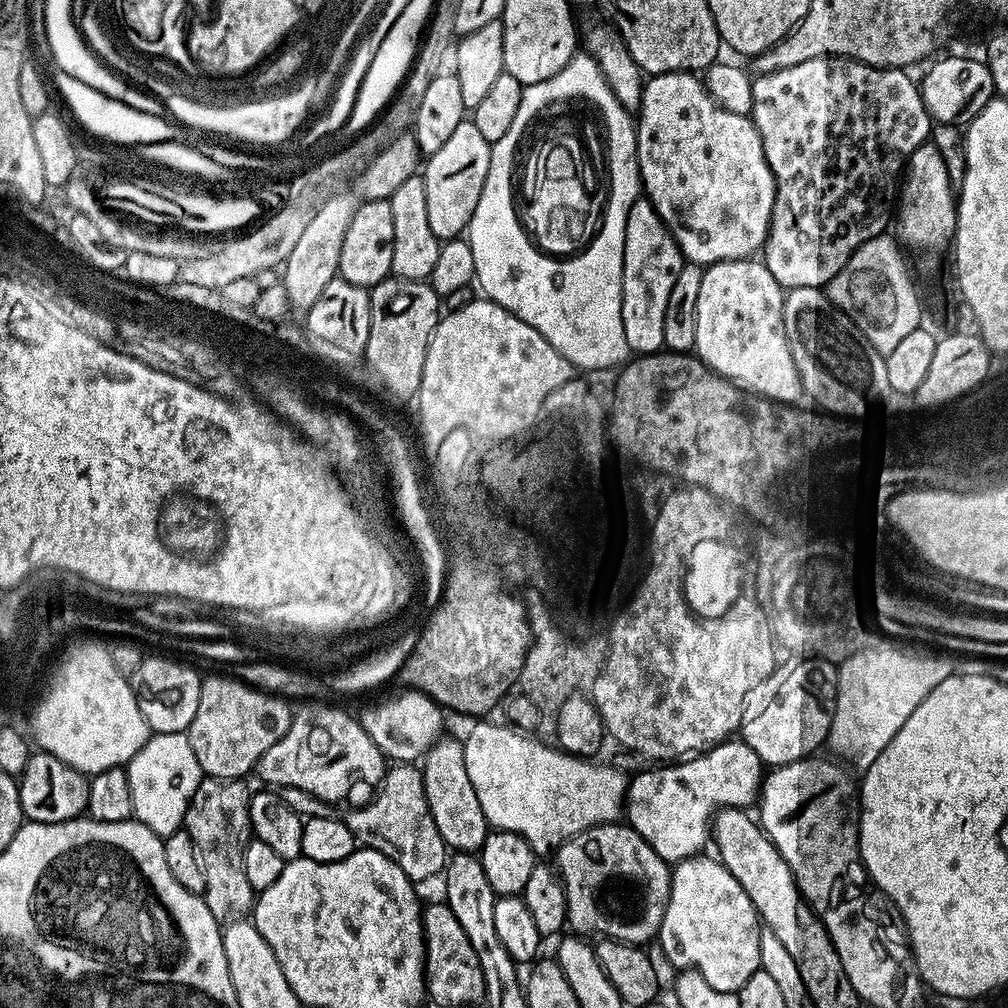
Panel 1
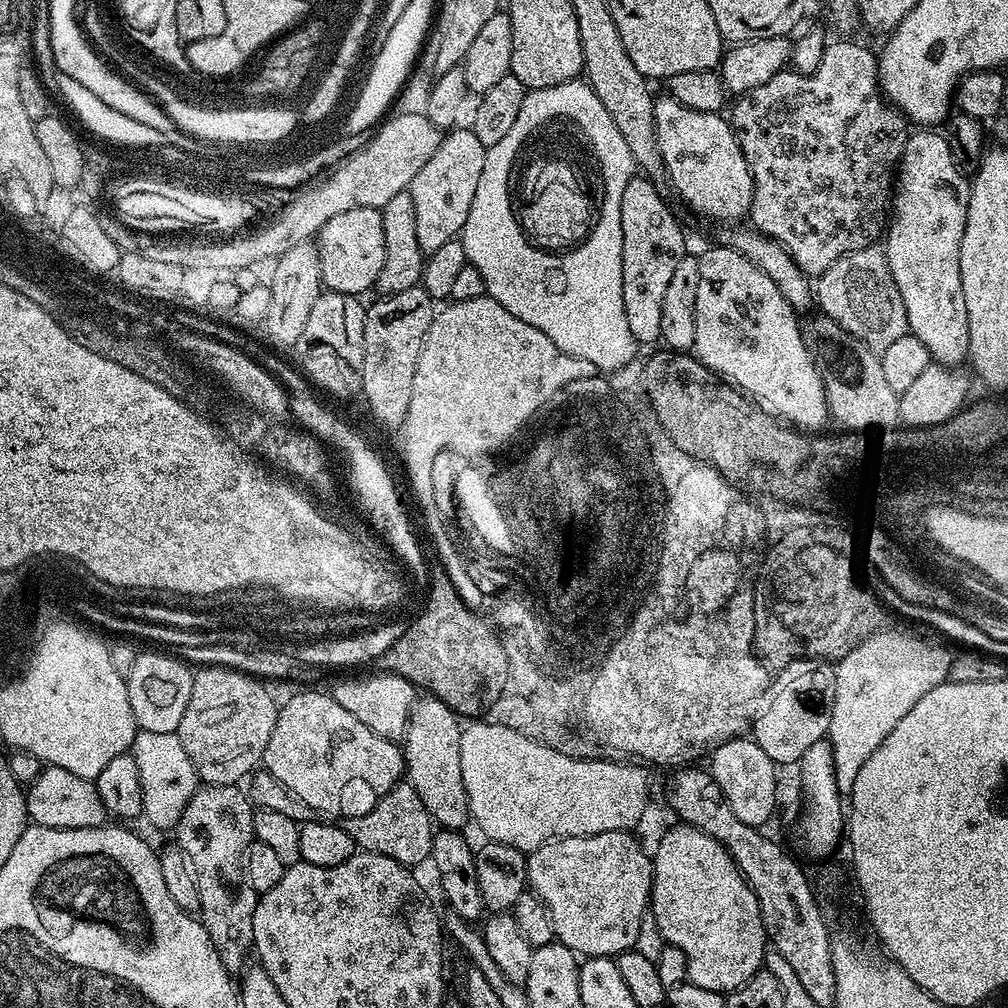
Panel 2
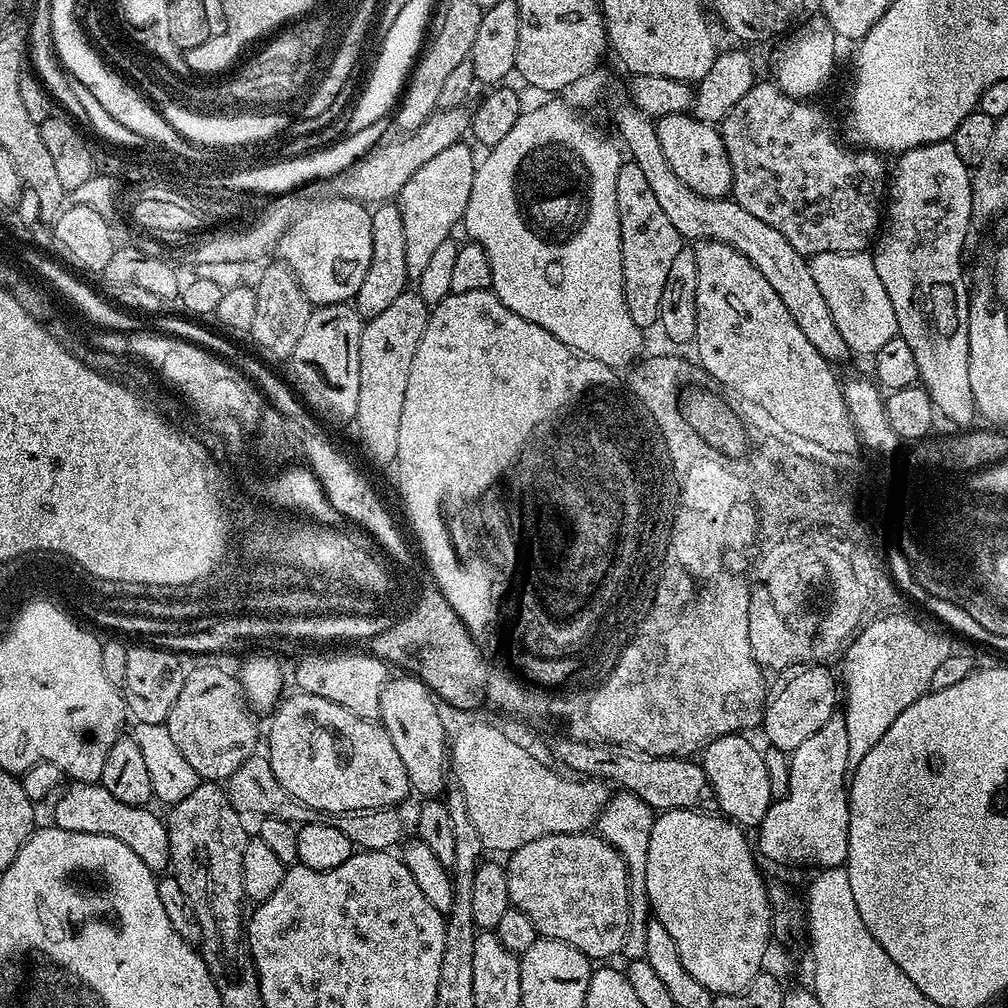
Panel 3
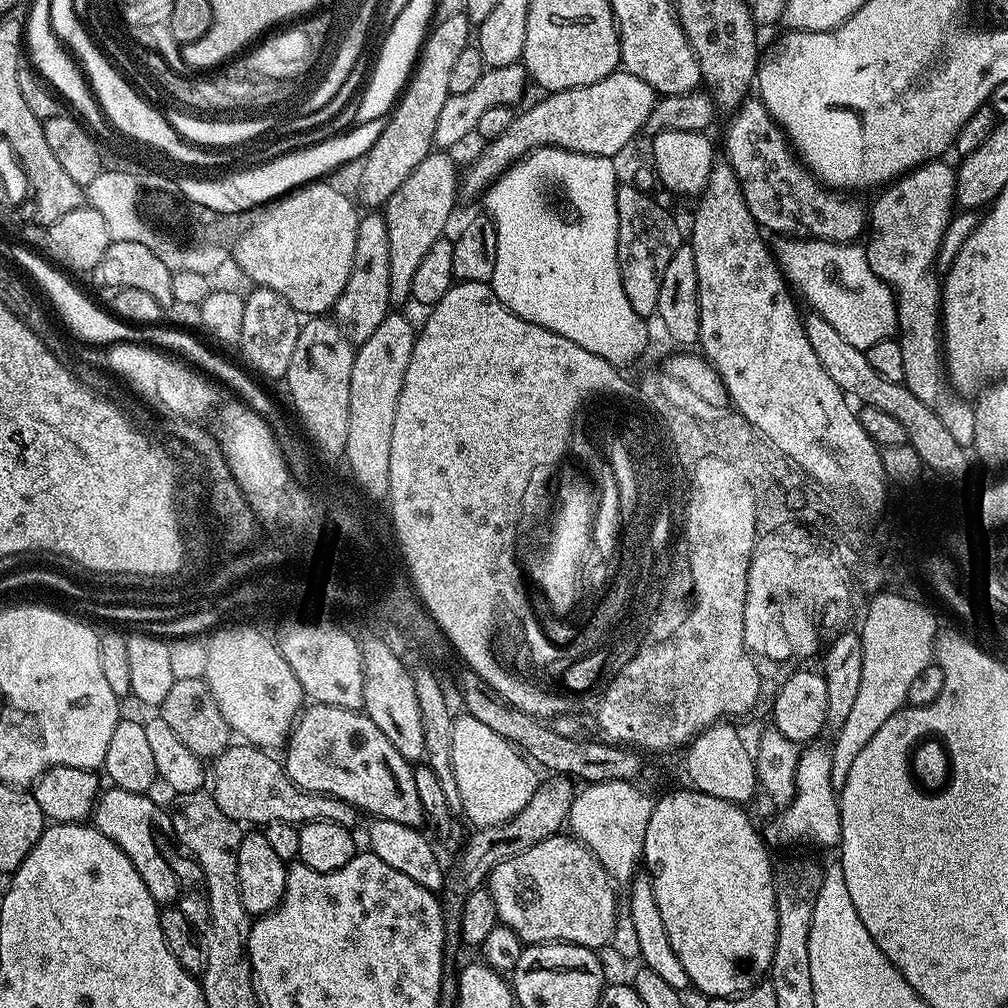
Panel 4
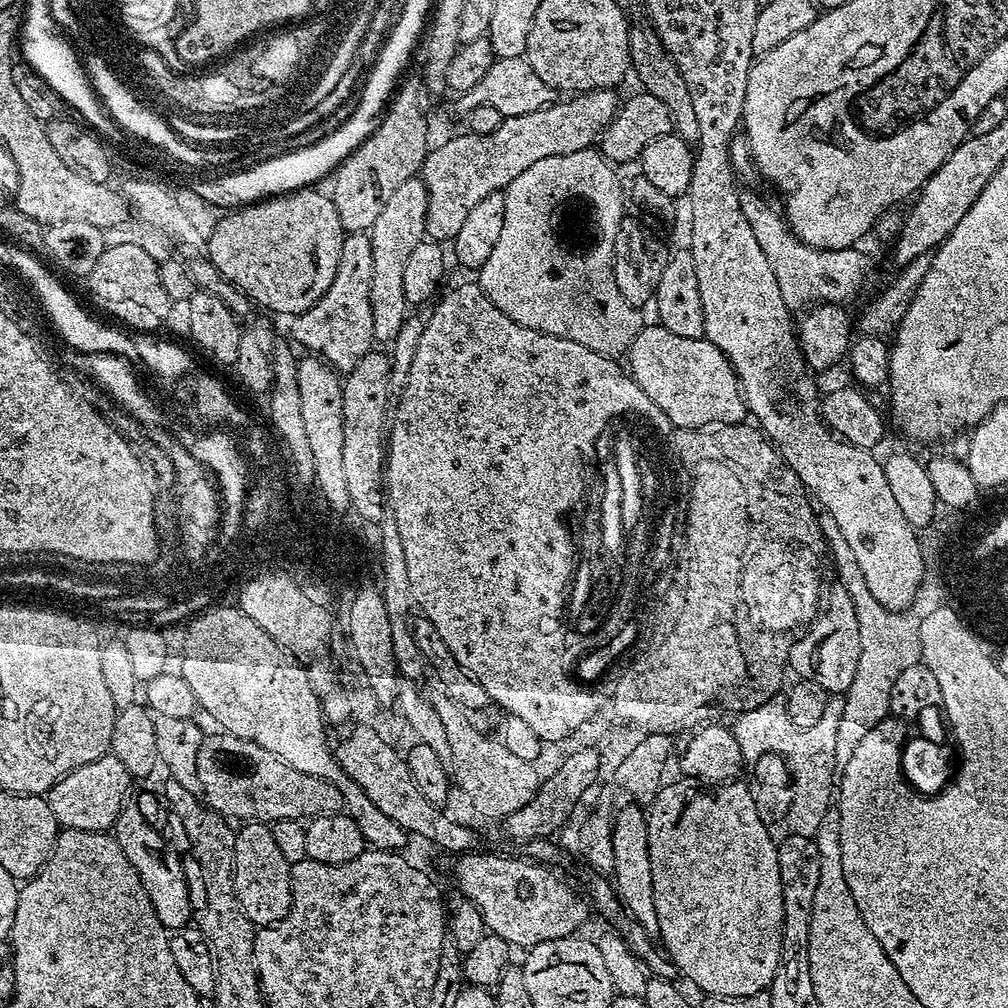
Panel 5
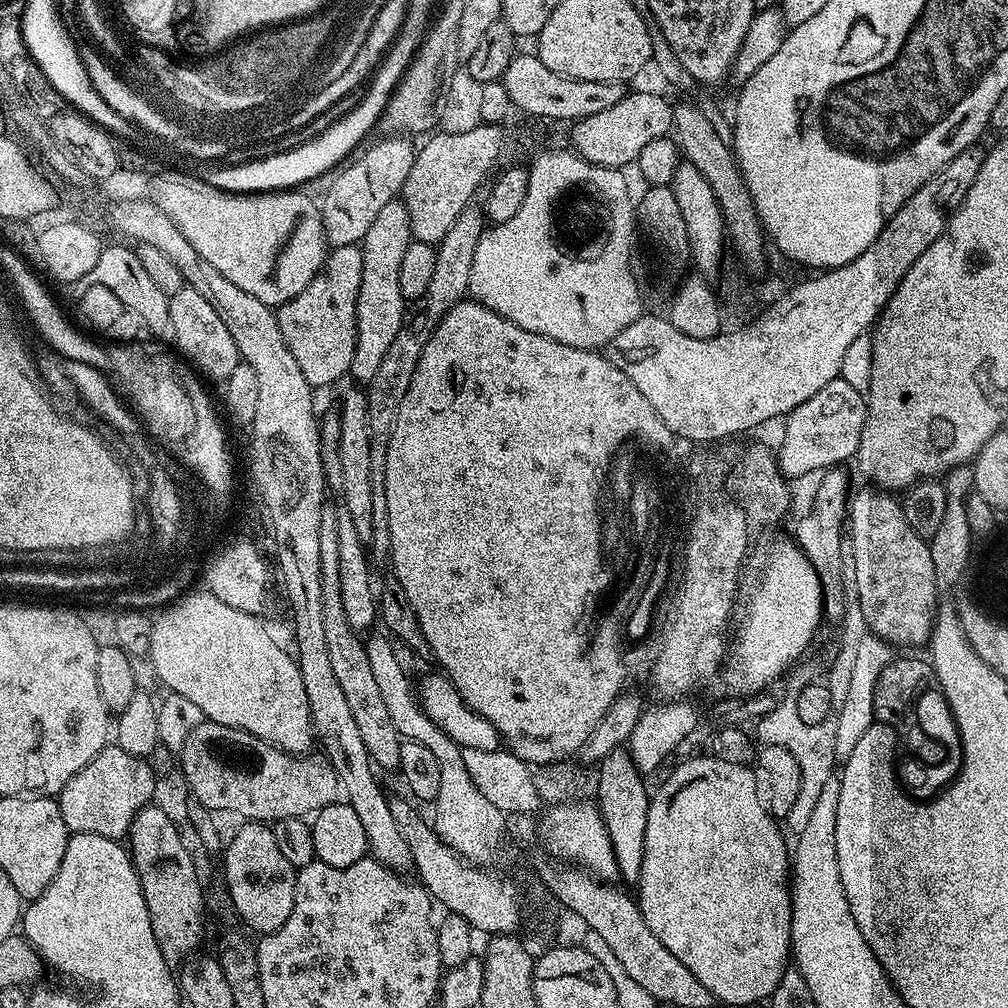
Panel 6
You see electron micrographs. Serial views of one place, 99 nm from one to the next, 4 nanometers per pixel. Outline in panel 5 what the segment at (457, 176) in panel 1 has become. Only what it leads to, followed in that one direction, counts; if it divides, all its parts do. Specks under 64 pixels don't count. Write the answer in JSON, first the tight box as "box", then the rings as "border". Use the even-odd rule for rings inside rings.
{"box":[370,178,428,342],"border":[[[413,178],[402,182],[398,190],[382,206],[374,226],[370,229],[372,249],[374,250],[374,278],[370,278],[370,314],[372,315],[373,341],[390,342],[402,330],[404,321],[410,315],[410,305],[402,287],[402,273],[406,267],[406,258],[418,242],[425,239],[426,210],[428,209],[428,191],[423,179]]]}

